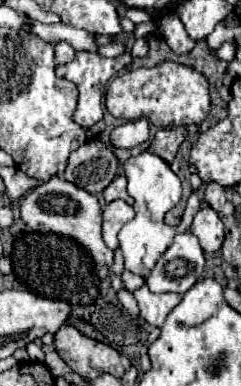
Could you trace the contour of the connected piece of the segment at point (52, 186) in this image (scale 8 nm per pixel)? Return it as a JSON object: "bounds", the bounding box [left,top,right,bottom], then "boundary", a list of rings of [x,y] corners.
{"bounds":[21,176,113,264],"boundary":[[[53,176],[47,184],[29,190],[23,196],[21,202],[21,210],[23,210],[23,222],[35,230],[35,232],[55,232],[61,236],[69,236],[75,238],[79,244],[83,244],[95,264],[113,264],[113,250],[109,250],[101,238],[101,206],[99,200],[85,192],[83,188],[63,180],[61,176]]]}

